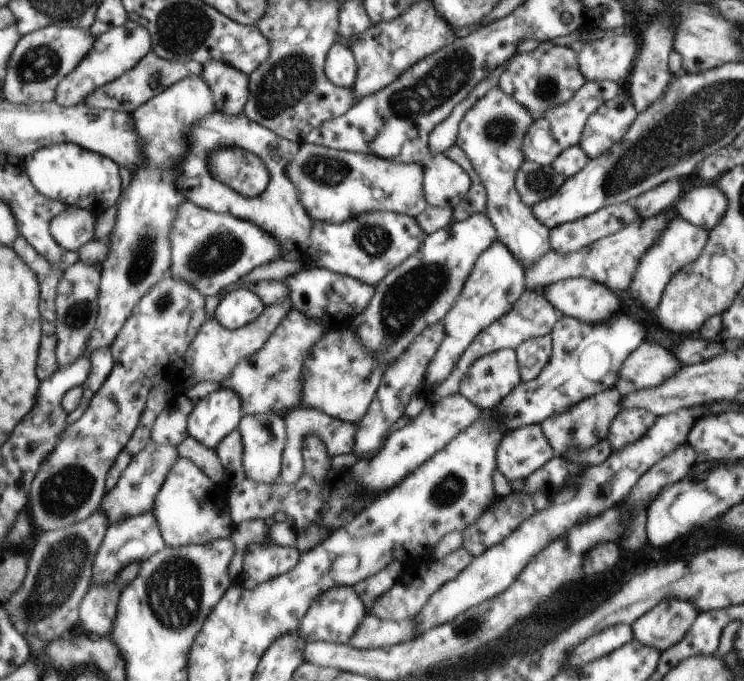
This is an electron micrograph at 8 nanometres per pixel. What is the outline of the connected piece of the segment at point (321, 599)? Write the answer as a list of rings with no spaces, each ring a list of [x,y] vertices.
[[[352,586],[330,588],[326,592],[322,592],[322,595],[318,596],[317,600],[314,600],[309,611],[306,612],[304,619],[301,620],[298,632],[308,642],[324,641],[348,645],[350,638],[361,627],[367,615],[368,608]]]

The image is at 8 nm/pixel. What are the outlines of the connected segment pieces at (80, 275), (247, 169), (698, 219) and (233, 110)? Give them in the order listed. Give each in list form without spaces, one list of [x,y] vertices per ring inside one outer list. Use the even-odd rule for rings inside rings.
[[[78,261],[64,272],[58,294],[58,358],[60,369],[74,364],[89,352],[92,332],[98,326],[100,316],[99,296],[102,284],[102,264],[86,264]]]
[[[232,146],[210,152],[208,170],[218,182],[245,197],[262,194],[270,182],[266,164],[256,154]]]
[[[709,183],[682,194],[673,208],[690,224],[710,232],[721,222],[728,207],[726,194],[720,192],[714,183]]]
[[[208,60],[203,64],[201,77],[212,91],[214,106],[228,116],[242,116],[248,102],[248,75],[227,62]]]

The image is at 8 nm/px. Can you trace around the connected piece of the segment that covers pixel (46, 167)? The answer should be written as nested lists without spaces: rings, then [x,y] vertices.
[[[64,143],[49,146],[25,158],[25,162],[34,186],[44,196],[70,206],[78,206],[100,216],[108,208],[118,204],[122,198],[121,164],[109,156],[84,148],[81,144]]]

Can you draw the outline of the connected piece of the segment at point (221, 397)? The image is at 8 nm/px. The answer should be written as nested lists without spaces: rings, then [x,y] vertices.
[[[221,386],[194,406],[188,418],[189,437],[215,450],[223,438],[237,430],[245,415],[238,393]]]

